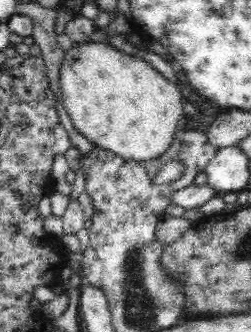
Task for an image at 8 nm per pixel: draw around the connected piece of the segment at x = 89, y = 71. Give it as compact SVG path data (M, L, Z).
M92 42L92 43L79 43L76 47L72 47L65 51L64 59L61 61L59 71L59 82L61 89L61 101L65 106L65 110L68 112L70 119L77 129L78 133L85 136L95 148L106 149L108 152L114 153L116 156L120 156L122 159L134 160L134 161L148 161L149 159L156 159L166 152L166 149L170 148L172 141L175 140L176 125L178 121L184 117L185 113L182 111L182 97L178 86L174 83L170 83L163 75L160 75L156 69L151 65L148 65L143 59L128 55L127 53L117 50L114 46L111 46L106 42Z

